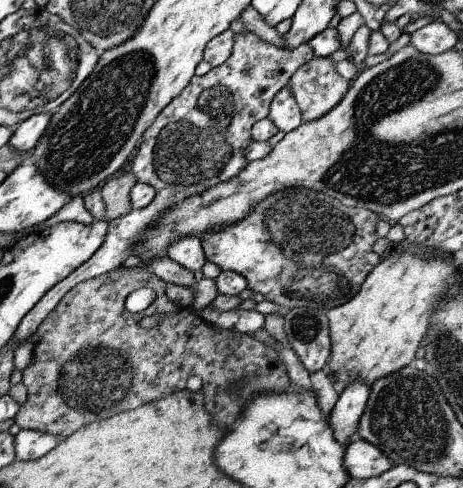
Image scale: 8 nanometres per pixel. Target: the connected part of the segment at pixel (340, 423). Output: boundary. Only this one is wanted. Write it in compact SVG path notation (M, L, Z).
M353 381L337 392L337 400L328 414L328 423L333 431L333 438L345 448L357 435L369 387L361 381Z

